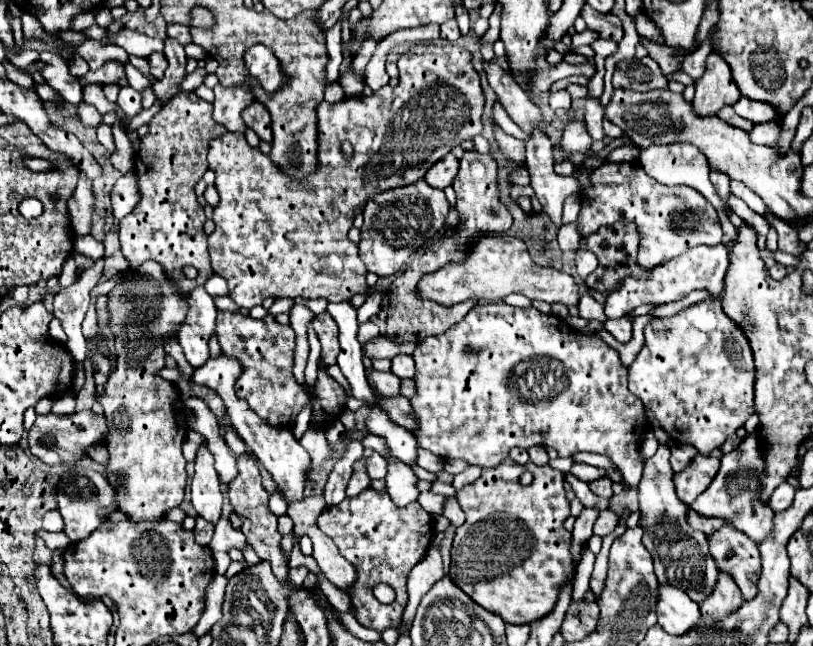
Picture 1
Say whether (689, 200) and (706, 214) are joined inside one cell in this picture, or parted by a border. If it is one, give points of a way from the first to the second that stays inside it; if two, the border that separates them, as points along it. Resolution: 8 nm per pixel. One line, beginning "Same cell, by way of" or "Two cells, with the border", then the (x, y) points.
Same cell, by way of (697, 210)

